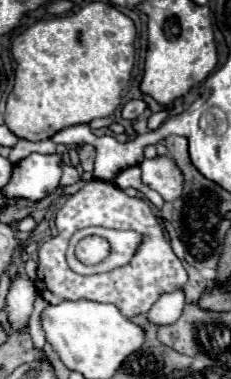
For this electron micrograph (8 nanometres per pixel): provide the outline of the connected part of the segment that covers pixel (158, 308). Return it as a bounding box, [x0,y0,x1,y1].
[147,290,185,326]

